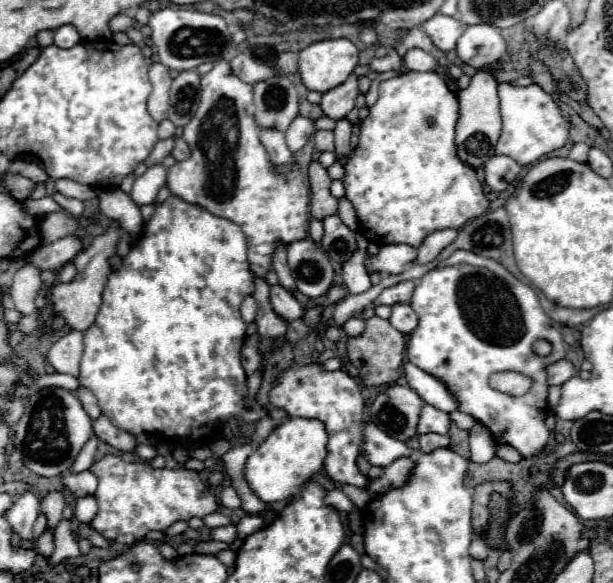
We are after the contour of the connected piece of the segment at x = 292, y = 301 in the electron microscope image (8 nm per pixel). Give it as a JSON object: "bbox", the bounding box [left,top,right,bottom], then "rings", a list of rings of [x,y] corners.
{"bbox":[270,285,304,321],"rings":[[[276,285],[270,289],[270,301],[272,301],[272,307],[276,309],[276,313],[280,313],[280,317],[284,317],[286,321],[294,321],[304,315],[300,301],[282,285]]]}

